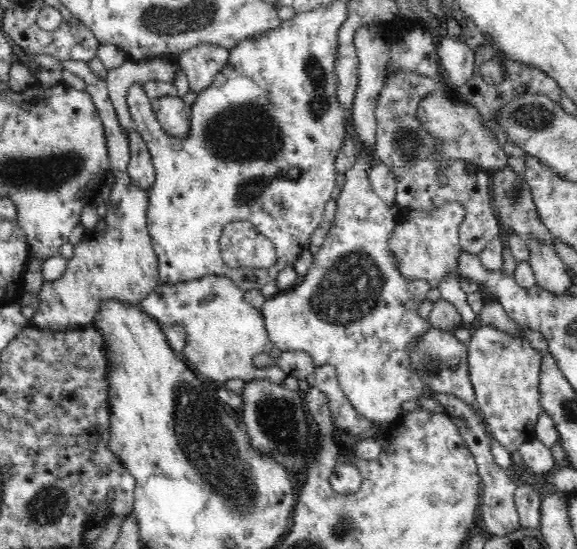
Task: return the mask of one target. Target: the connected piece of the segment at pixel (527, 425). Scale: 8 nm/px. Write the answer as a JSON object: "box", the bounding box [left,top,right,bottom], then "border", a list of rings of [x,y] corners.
{"box":[467,325,543,453],"border":[[[477,325],[474,334],[472,334],[470,341],[467,345],[468,353],[468,364],[469,364],[469,373],[470,378],[474,387],[475,399],[477,401],[478,407],[480,407],[481,412],[486,420],[486,424],[489,426],[492,436],[504,446],[509,452],[514,453],[520,449],[520,446],[524,442],[530,442],[530,440],[536,439],[535,426],[539,417],[543,414],[543,408],[540,400],[540,373],[541,373],[541,362],[543,359],[542,353],[536,352],[535,348],[530,344],[530,341],[526,338],[515,337],[514,335],[508,335],[506,332],[499,330],[498,328],[492,325]]]}

